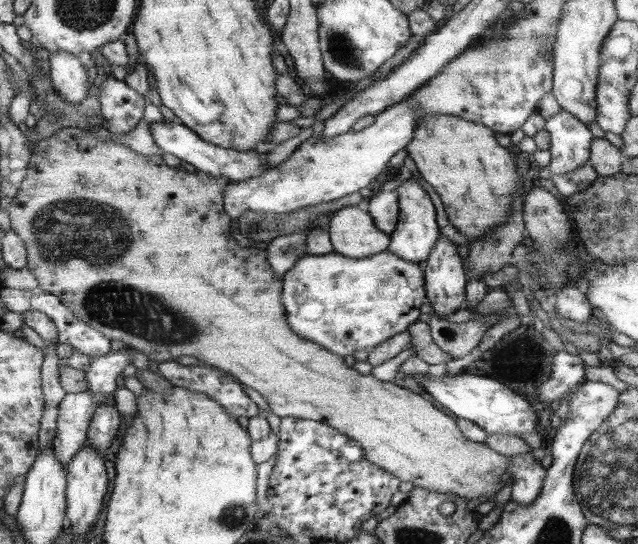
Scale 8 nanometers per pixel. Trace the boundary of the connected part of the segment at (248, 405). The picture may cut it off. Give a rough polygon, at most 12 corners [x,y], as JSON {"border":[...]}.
{"border":[[159,365],[172,385],[215,399],[231,418],[261,414],[243,383],[213,366]]}

